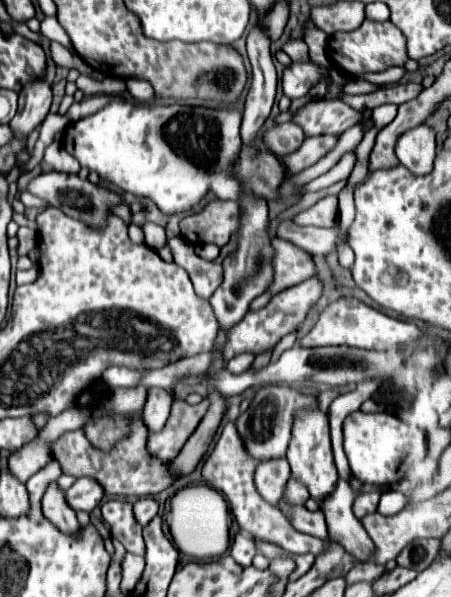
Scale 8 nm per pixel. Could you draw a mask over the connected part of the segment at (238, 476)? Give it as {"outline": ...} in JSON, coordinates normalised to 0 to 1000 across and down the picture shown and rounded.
{"outline":[[[501,709],[497,722],[492,722],[492,732],[483,735],[475,755],[466,759],[466,765],[457,769],[452,782],[448,782],[448,796],[457,802],[457,809],[466,809],[470,819],[488,822],[506,846],[510,846],[510,856],[519,863],[519,869],[528,873],[532,886],[554,893],[559,899],[576,903],[576,906],[590,906],[590,910],[608,910],[652,930],[674,930],[674,926],[692,926],[692,930],[714,930],[727,923],[727,910],[705,903],[705,899],[692,899],[692,896],[674,896],[674,893],[661,893],[647,879],[639,879],[639,873],[630,873],[630,863],[616,856],[616,849],[603,849],[603,846],[585,846],[585,839],[576,839],[576,829],[568,826],[568,816],[563,816],[563,806],[559,806],[559,792],[563,792],[563,782],[572,779],[572,772],[559,772],[559,765],[550,765],[541,759],[541,749],[532,745],[532,732],[523,725],[523,715],[519,709]]]}

